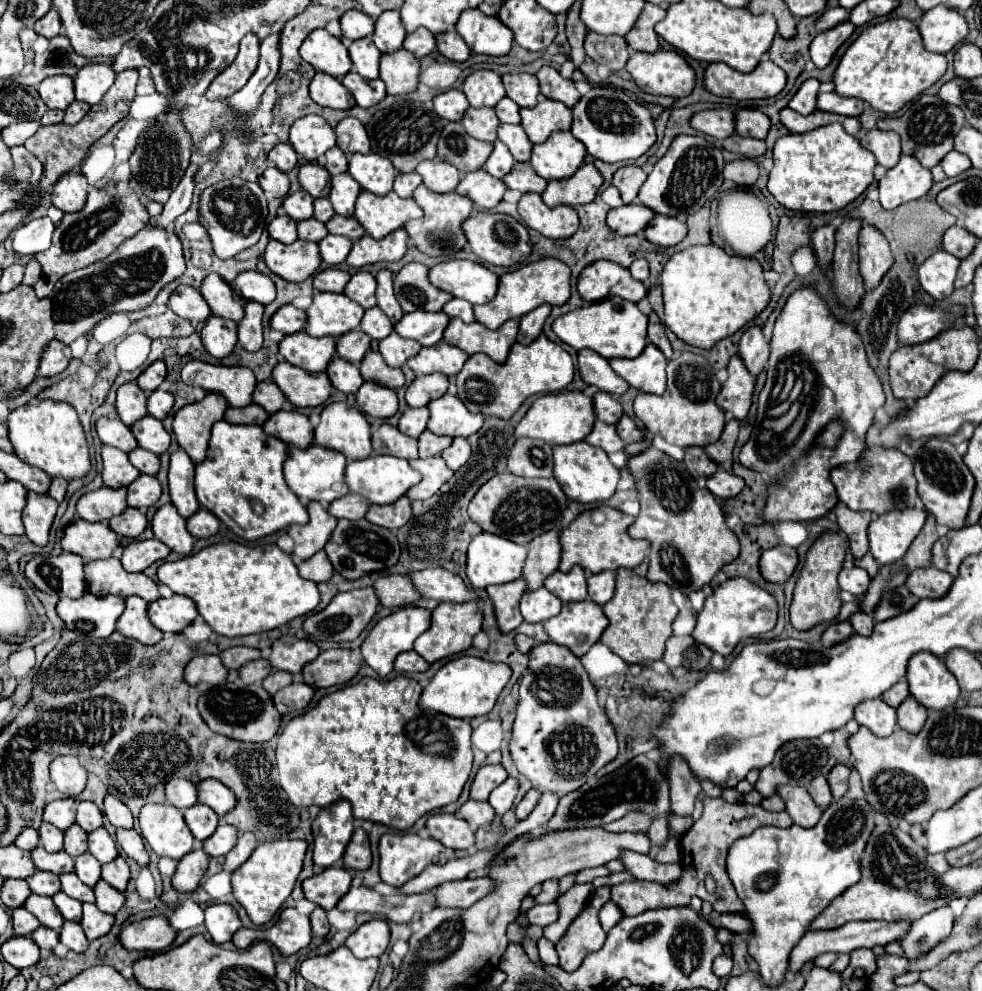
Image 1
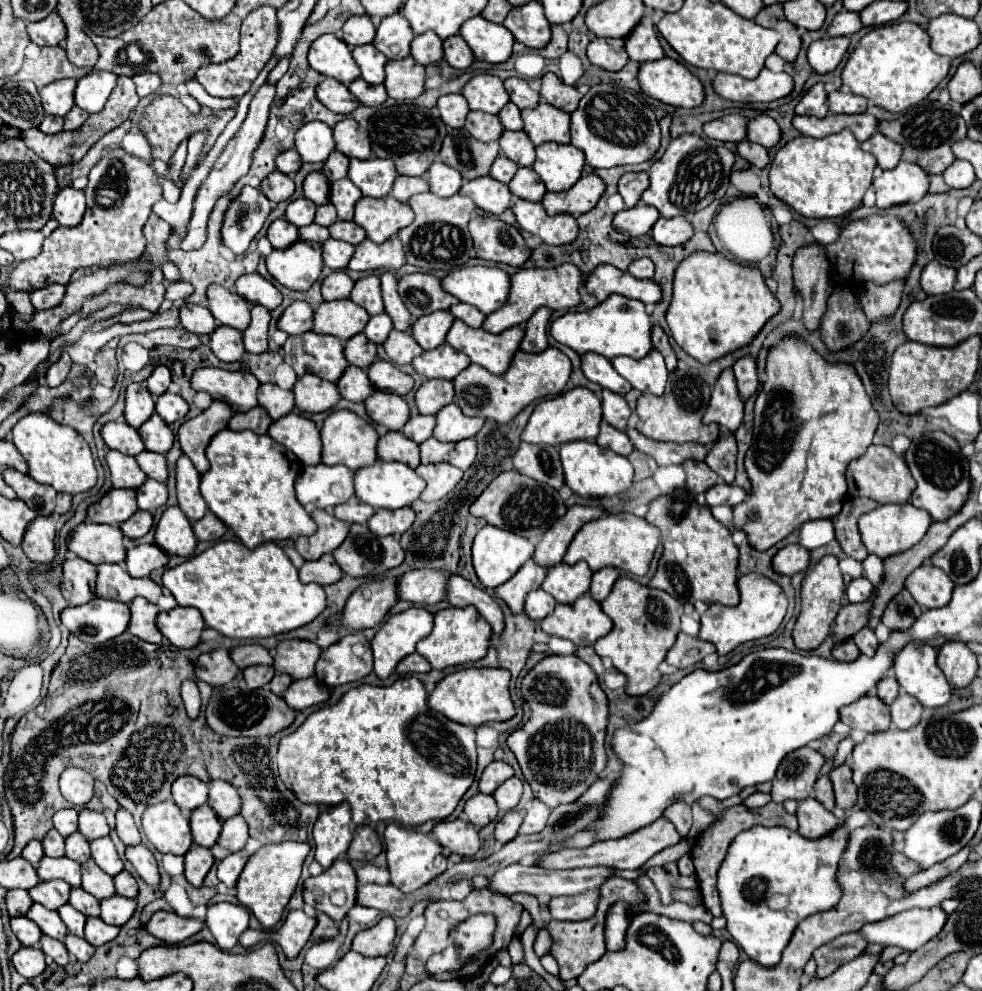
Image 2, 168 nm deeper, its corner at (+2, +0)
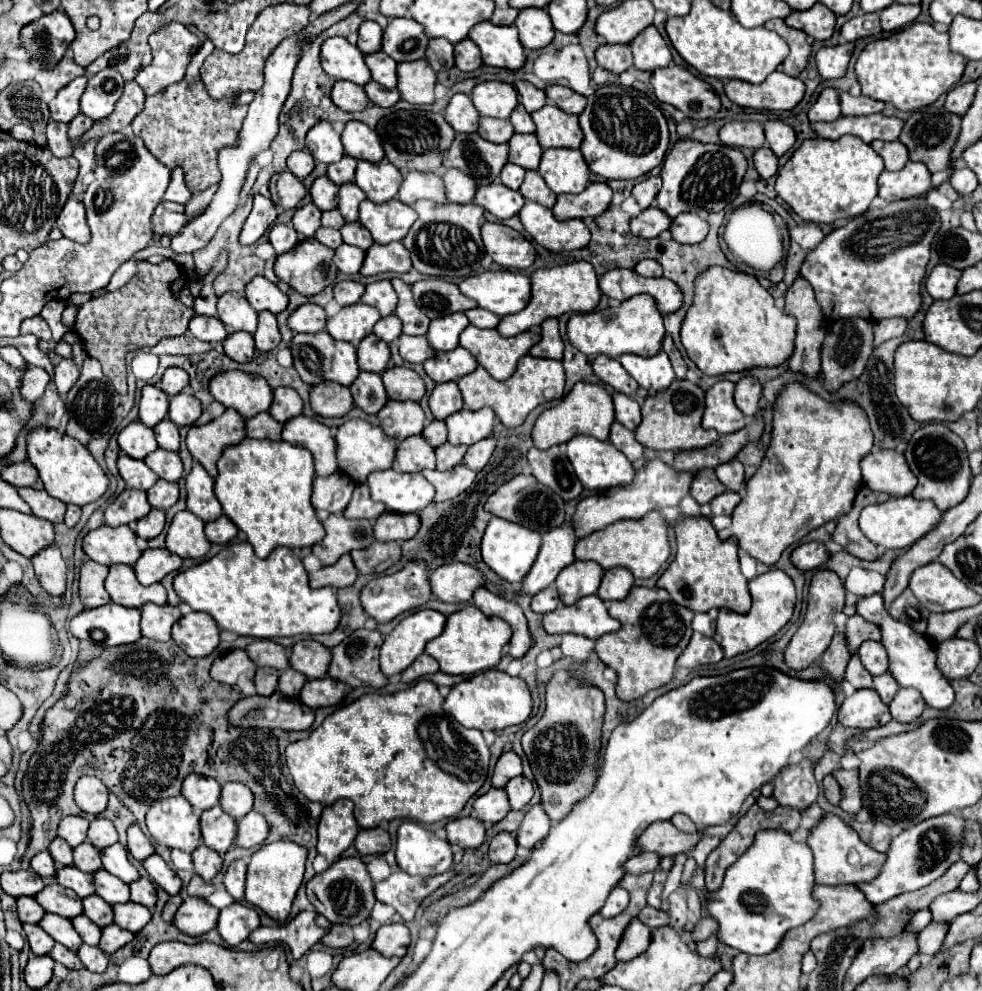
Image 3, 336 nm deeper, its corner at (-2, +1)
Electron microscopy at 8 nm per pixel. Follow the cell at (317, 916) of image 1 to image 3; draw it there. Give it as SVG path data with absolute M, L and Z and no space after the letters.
M333 926L329 934L321 940L329 948L347 948L353 942L353 928L351 926Z

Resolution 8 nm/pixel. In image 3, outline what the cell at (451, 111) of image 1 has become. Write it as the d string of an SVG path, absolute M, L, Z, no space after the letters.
M455 94L445 110L445 118L455 132L477 132L479 112L467 94Z

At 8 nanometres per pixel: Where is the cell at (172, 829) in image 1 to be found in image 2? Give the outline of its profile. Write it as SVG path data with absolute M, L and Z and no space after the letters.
M167 799L157 805L149 805L143 813L143 831L149 843L159 853L185 855L193 845L189 831L189 819L179 811L179 807Z

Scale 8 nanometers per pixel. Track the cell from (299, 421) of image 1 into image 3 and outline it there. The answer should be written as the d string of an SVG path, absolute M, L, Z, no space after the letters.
M303 414L289 420L283 426L283 440L307 448L315 458L315 470L319 476L331 476L331 472L337 472L333 432L319 420Z

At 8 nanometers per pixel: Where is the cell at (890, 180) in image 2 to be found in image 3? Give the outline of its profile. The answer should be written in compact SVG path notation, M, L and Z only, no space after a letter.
M907 162L901 170L883 170L879 176L879 196L895 198L917 198L931 190L931 172L925 164Z

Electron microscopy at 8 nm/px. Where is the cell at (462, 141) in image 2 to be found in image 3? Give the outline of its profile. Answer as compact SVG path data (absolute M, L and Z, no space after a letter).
M457 134L451 148L445 152L443 166L463 170L481 186L499 180L507 156L507 144L487 142L479 134Z

